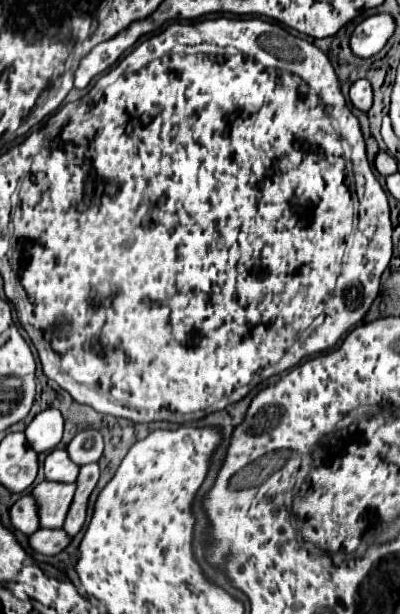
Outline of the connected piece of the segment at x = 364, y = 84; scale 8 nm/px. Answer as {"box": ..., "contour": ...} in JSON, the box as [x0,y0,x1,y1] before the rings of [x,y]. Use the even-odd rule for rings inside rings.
{"box":[349,79,373,111],"contour":[[[357,79],[349,89],[349,99],[359,111],[369,111],[371,103],[373,103],[371,83],[367,79]]]}

